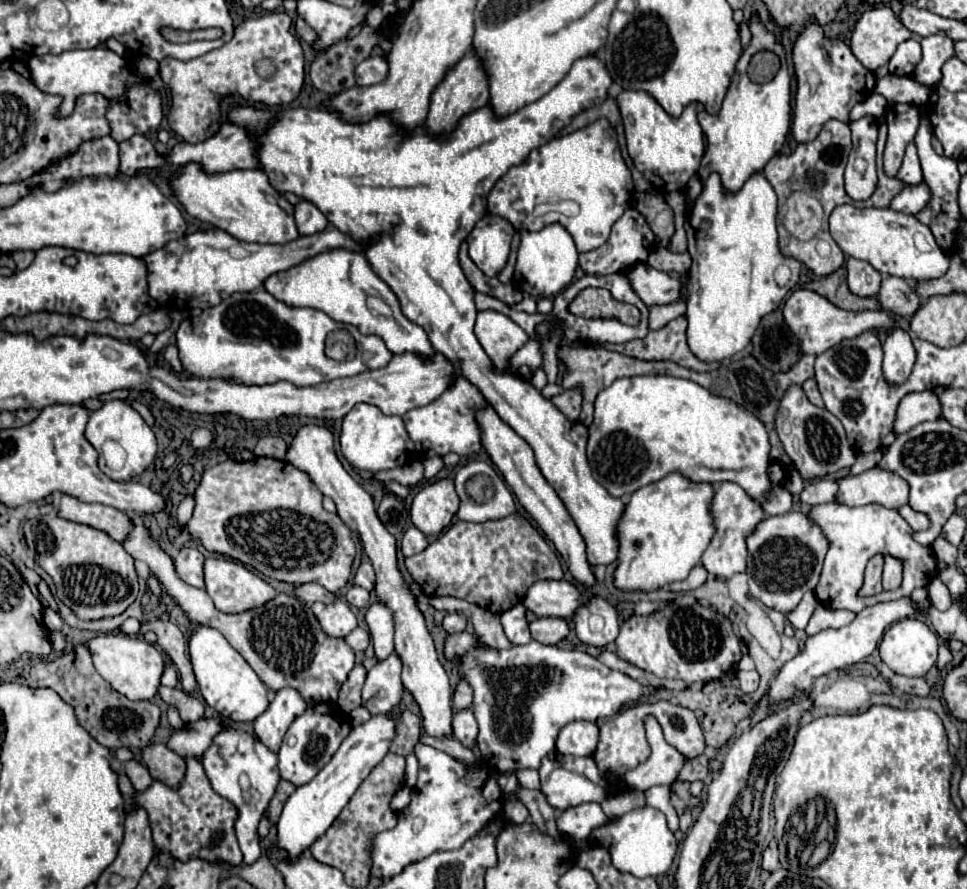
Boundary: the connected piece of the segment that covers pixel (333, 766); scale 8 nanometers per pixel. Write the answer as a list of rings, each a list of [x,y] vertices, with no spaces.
[[[395,709],[389,715],[377,715],[359,727],[353,727],[345,737],[333,759],[305,785],[297,787],[295,793],[287,799],[281,819],[277,823],[277,847],[287,853],[289,861],[297,861],[325,831],[333,825],[341,809],[349,803],[361,781],[371,773],[371,769],[387,755],[389,743],[395,735]]]

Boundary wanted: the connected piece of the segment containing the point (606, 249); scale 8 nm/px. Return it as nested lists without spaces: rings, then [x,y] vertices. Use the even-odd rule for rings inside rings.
[[[627,209],[621,219],[613,225],[613,231],[611,231],[611,237],[607,239],[605,245],[593,249],[593,251],[585,251],[585,253],[579,253],[579,265],[585,273],[589,275],[611,275],[611,273],[621,273],[621,271],[627,271],[631,265],[635,265],[637,261],[645,263],[647,261],[647,255],[651,253],[653,249],[653,243],[655,243],[655,237],[653,237],[653,231],[651,227],[647,225],[645,217],[637,211],[637,209]]]

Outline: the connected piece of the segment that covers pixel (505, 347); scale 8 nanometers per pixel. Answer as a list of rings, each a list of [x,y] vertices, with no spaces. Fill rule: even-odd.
[[[497,311],[477,313],[475,335],[497,369],[509,369],[509,359],[529,343],[527,333]]]

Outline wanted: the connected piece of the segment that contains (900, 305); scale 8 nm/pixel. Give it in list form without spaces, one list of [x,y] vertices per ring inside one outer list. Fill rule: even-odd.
[[[901,277],[883,279],[877,299],[883,309],[889,309],[889,311],[903,315],[903,317],[911,317],[921,305],[921,299],[913,291],[911,283]]]

